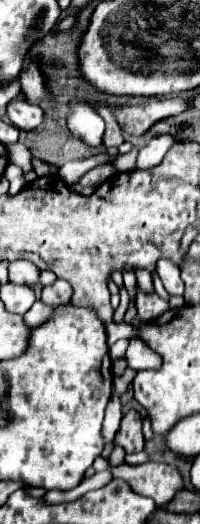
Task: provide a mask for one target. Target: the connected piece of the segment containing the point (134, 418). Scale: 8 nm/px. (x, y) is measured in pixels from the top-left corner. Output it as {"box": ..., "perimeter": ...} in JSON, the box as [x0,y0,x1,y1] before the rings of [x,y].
{"box":[115,411,145,453],"perimeter":[[[129,411],[123,421],[121,421],[121,427],[115,435],[115,443],[121,445],[127,453],[137,453],[137,451],[143,451],[143,445],[145,445],[145,439],[143,439],[143,433],[141,433],[141,417],[137,415],[137,411]]]}

